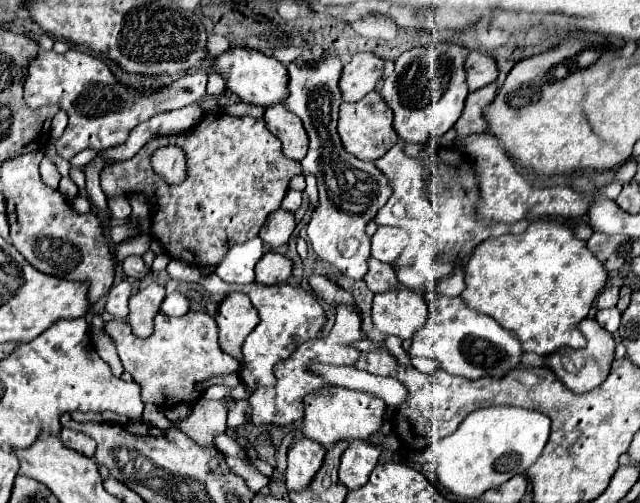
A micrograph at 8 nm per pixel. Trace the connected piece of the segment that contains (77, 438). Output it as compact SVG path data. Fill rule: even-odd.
M63 429L59 439L69 447L69 449L75 449L87 457L93 457L95 453L95 441L83 433L77 433L77 431L71 431L71 429Z

